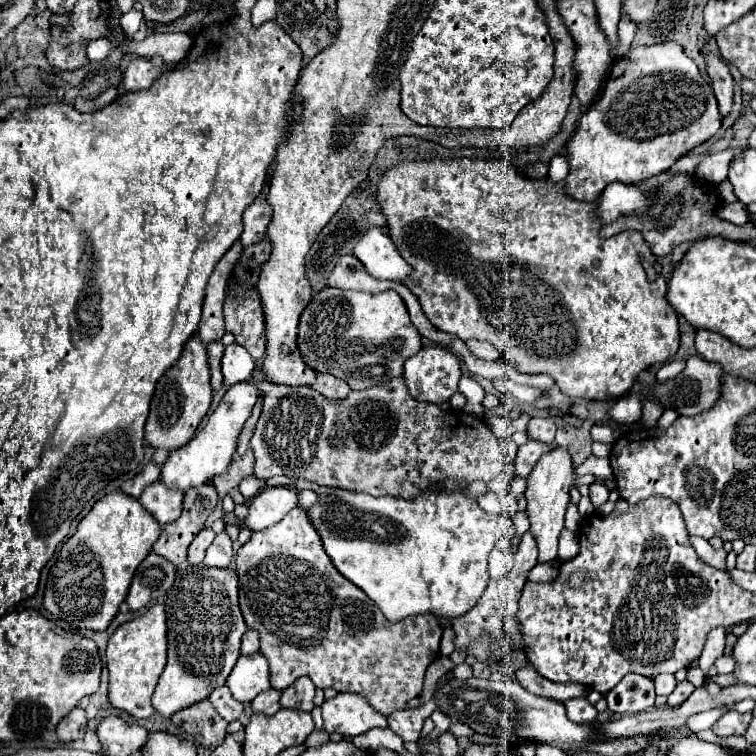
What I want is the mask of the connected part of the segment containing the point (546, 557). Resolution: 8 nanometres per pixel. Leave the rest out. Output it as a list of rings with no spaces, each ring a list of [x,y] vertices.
[[[555,446],[547,454],[541,456],[537,466],[527,478],[527,514],[531,520],[531,534],[539,544],[539,562],[555,562],[557,560],[557,538],[563,530],[563,516],[569,504],[569,488],[573,484],[573,460],[567,448]]]

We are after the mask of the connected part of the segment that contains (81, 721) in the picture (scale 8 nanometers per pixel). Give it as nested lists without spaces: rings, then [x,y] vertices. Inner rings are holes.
[[[77,706],[57,724],[57,738],[61,742],[71,742],[81,738],[85,730],[87,730],[87,716],[85,716],[85,710]]]

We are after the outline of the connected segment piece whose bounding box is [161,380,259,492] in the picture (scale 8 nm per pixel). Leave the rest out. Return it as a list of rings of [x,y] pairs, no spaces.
[[[245,380],[245,382],[239,382],[235,386],[231,386],[225,396],[221,398],[219,406],[213,410],[213,414],[209,416],[209,422],[205,424],[203,430],[199,430],[191,440],[189,444],[185,444],[183,448],[179,450],[173,450],[169,460],[163,464],[163,470],[161,470],[161,480],[167,484],[167,486],[175,486],[179,488],[181,492],[185,492],[187,488],[193,488],[193,486],[199,486],[199,484],[205,484],[209,482],[213,476],[221,474],[227,470],[233,454],[235,454],[235,448],[237,448],[237,436],[245,424],[245,420],[249,418],[251,410],[253,410],[253,404],[257,402],[259,398],[259,390],[257,386],[251,382],[251,380]]]

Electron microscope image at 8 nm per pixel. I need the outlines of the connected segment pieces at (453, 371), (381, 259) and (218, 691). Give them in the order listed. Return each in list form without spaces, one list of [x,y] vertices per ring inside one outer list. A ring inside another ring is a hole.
[[[423,346],[415,356],[407,358],[403,364],[403,380],[409,388],[409,394],[415,400],[443,404],[457,392],[457,382],[461,378],[461,362],[459,358],[443,348],[443,346]]]
[[[383,228],[365,230],[353,248],[353,256],[379,280],[401,282],[411,274],[411,266],[399,256]]]
[[[227,686],[215,688],[215,690],[211,692],[209,700],[211,700],[213,708],[217,710],[217,714],[219,714],[223,720],[227,720],[227,722],[237,720],[237,718],[241,716],[241,712],[243,712],[243,704],[237,702],[237,700],[231,696],[231,692],[227,690]]]

